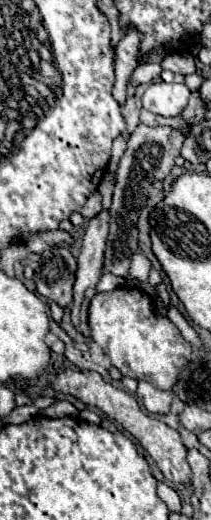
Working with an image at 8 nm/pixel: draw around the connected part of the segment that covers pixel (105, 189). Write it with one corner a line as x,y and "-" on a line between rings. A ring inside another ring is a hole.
106,172
103,179
99,183
97,190
102,196
102,207
104,210
109,211
111,207
111,198
115,186
115,178
111,173

